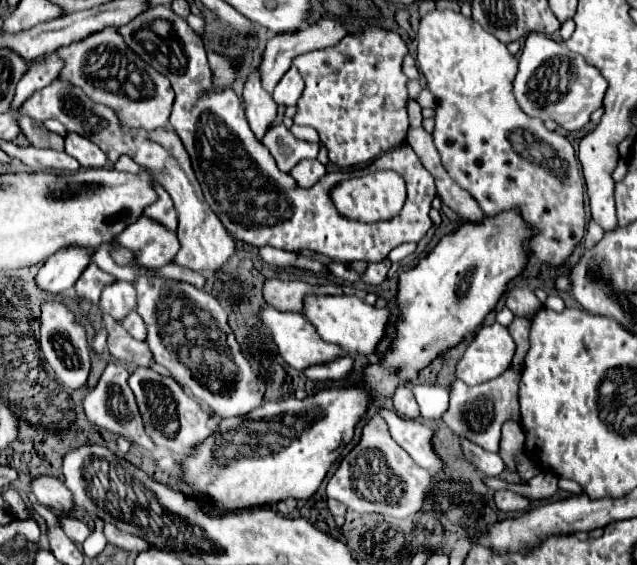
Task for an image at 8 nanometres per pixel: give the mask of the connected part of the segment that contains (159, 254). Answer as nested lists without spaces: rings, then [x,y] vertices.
[[[139,217],[135,223],[127,225],[119,237],[113,237],[113,241],[137,253],[133,265],[139,267],[163,267],[171,263],[175,251],[179,251],[177,235],[149,217]]]

